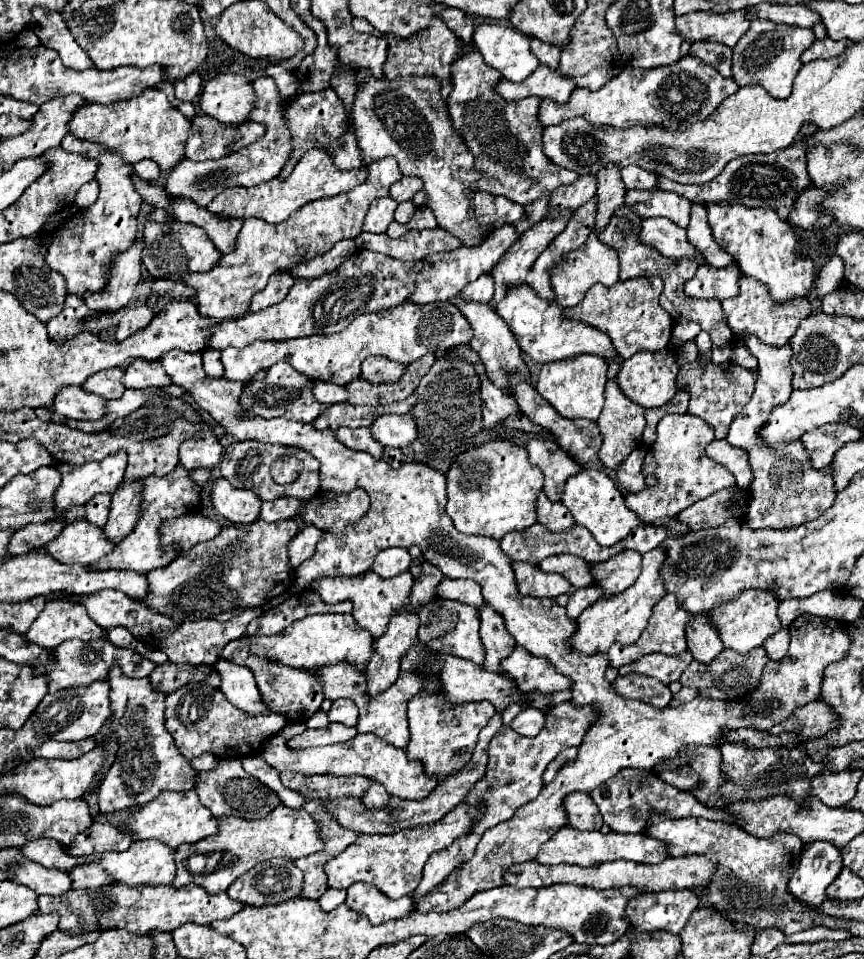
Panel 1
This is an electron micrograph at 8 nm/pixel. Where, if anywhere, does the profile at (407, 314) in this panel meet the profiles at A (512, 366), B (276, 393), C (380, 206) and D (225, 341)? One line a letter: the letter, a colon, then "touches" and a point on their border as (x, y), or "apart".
A: touches (466, 319)
B: touches (293, 369)
C: apart
D: touches (314, 333)

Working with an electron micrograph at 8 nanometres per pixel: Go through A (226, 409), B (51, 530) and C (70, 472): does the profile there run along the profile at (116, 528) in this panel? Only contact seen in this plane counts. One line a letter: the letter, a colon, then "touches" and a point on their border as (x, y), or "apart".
A: apart
B: apart
C: touches (117, 488)

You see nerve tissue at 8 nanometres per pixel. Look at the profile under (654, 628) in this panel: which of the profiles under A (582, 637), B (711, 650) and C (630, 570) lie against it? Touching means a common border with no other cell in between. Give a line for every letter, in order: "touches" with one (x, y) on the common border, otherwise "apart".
A: touches (641, 632)
B: touches (685, 632)
C: apart

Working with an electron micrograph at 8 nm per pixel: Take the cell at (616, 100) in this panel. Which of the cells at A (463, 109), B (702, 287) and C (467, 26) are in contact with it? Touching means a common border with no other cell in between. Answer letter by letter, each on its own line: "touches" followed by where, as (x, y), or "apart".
A: touches (538, 113)
B: apart
C: apart

